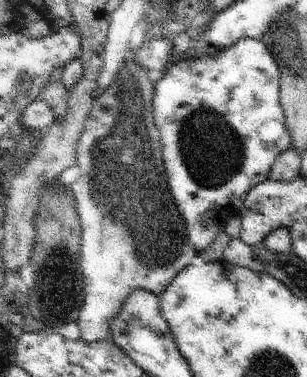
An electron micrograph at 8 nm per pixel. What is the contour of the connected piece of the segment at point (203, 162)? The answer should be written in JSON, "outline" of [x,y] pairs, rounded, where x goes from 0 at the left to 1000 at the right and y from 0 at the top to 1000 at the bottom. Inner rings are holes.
{"outline":[[[805,98],[775,106],[756,122],[736,127],[710,143],[707,151],[691,146],[638,146],[635,151],[606,151],[590,162],[550,175],[550,188],[515,207],[511,241],[505,244],[505,305],[511,313],[515,340],[528,347],[531,374],[537,382],[537,422],[547,435],[544,451],[550,485],[577,531],[580,552],[612,605],[616,642],[638,658],[645,676],[678,663],[710,631],[710,623],[736,605],[743,578],[779,568],[769,557],[788,552],[788,536],[808,528],[811,512],[840,488],[883,472],[889,435],[902,427],[906,414],[925,406],[948,387],[948,366],[925,318],[925,297],[912,281],[912,180],[899,175],[893,154],[866,133],[857,111],[840,111],[831,101]]]}

